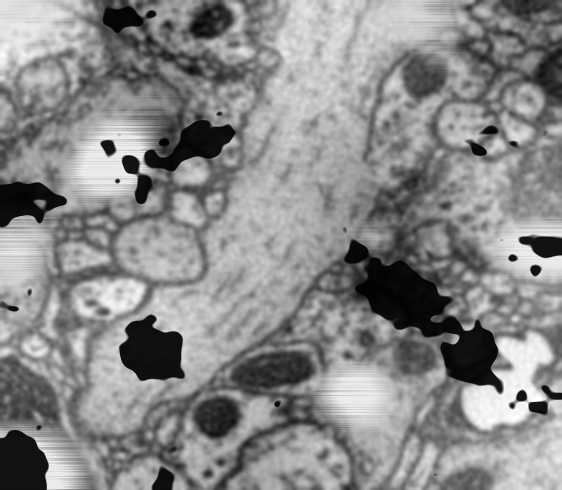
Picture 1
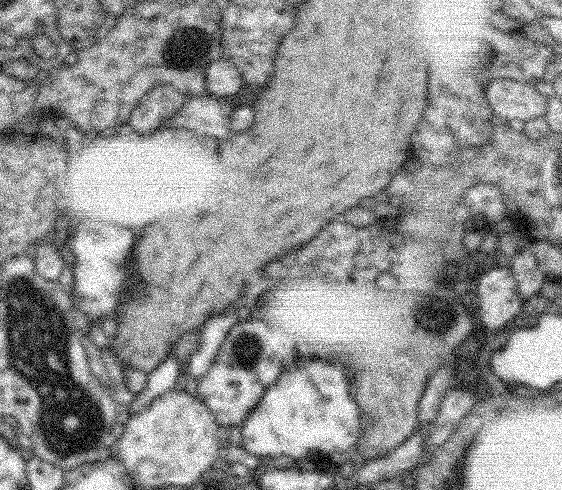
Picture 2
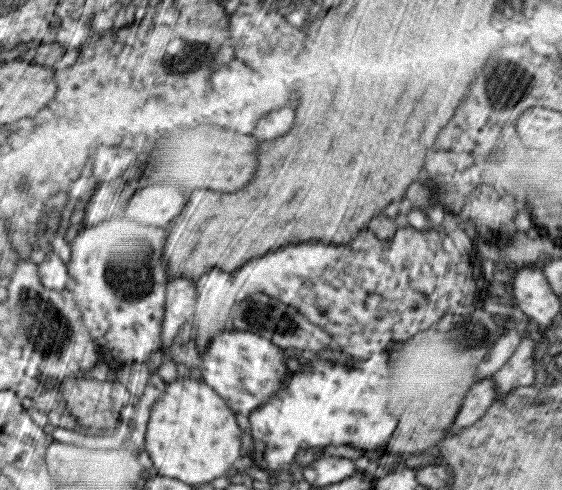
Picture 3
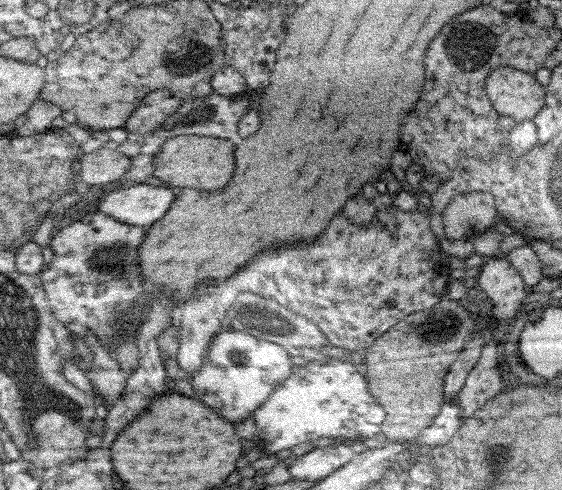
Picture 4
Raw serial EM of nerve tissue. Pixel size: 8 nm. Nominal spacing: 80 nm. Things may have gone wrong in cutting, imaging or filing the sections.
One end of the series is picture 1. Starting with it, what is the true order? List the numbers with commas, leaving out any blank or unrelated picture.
1, 2, 4, 3

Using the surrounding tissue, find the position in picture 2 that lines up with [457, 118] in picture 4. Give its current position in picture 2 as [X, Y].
[466, 123]

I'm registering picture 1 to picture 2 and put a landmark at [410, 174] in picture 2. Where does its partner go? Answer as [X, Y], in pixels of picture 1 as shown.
[376, 236]

